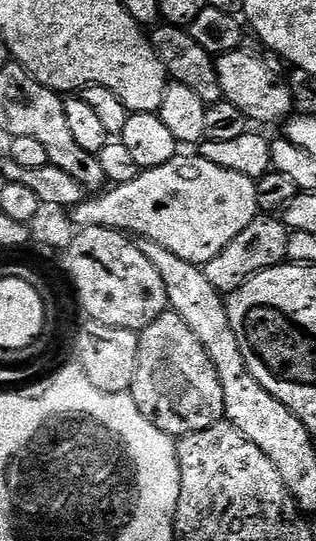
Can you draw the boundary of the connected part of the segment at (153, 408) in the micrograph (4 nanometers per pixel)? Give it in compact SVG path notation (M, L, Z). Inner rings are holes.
M167 312L158 315L150 327L141 329L138 343L138 371L134 371L134 383L130 390L134 403L138 403L138 411L158 431L179 439L194 431L206 431L206 427L214 427L225 420L224 400L222 399L222 383L218 383L218 371L214 371L214 363L210 363L210 355L206 355L206 347L198 343L198 338L177 313Z

